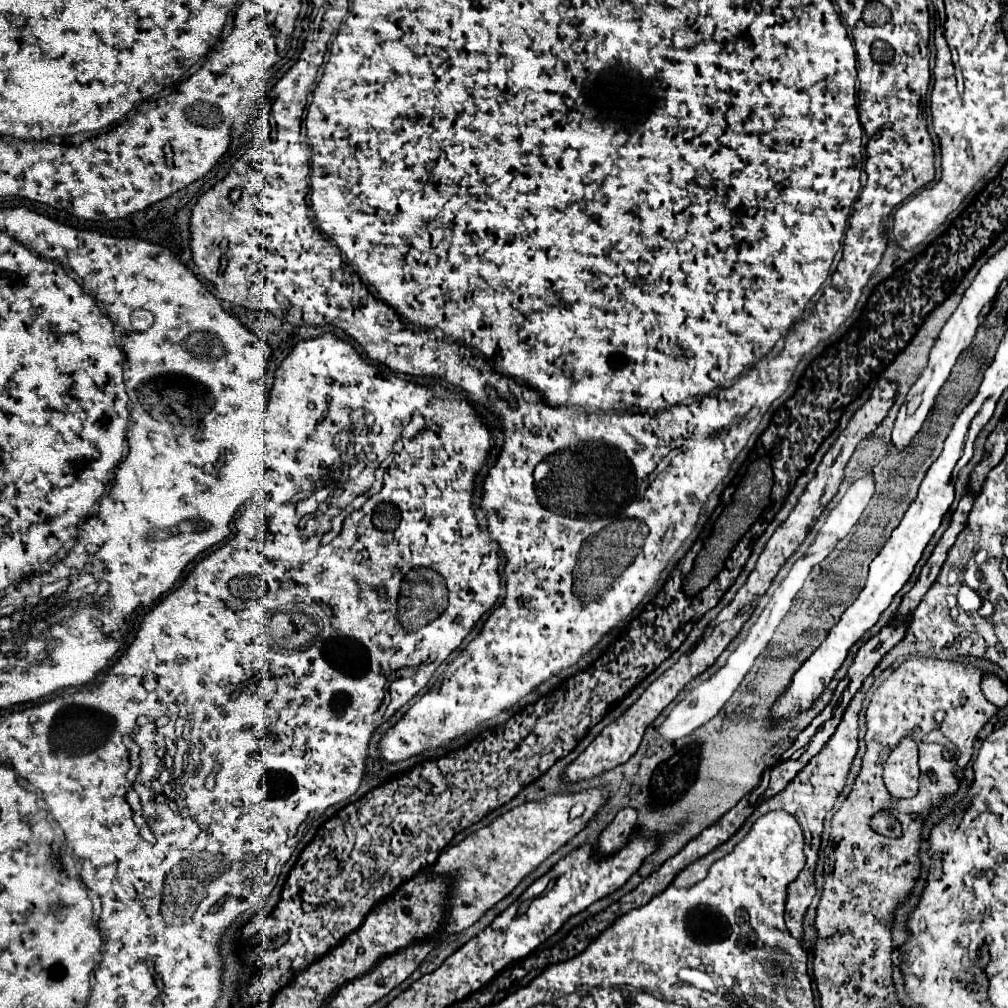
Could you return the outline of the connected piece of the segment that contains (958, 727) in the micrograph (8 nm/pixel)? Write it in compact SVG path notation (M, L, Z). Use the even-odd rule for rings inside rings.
M908 658L904 660L876 690L866 710L866 754L862 762L876 762L876 746L888 746L890 750L916 728L922 734L942 730L952 740L964 758L964 766L972 756L972 744L982 726L998 714L998 708L990 704L981 691L982 676L986 672L978 666L964 666L956 660L938 658ZM942 710L942 724L936 722L934 714Z

